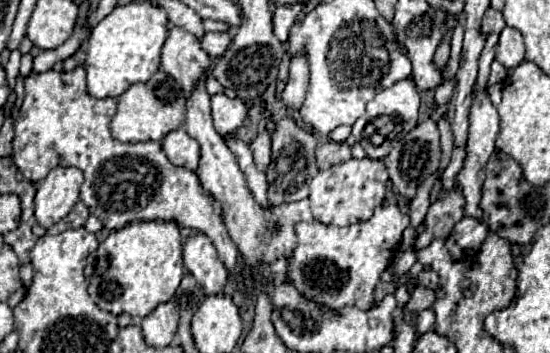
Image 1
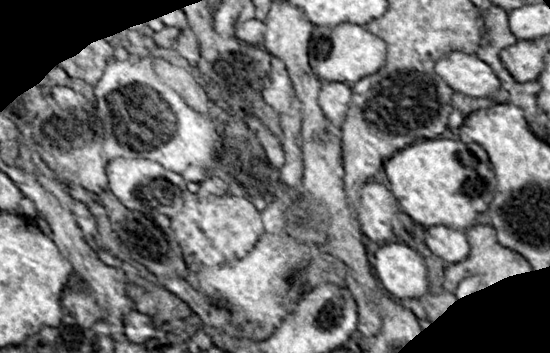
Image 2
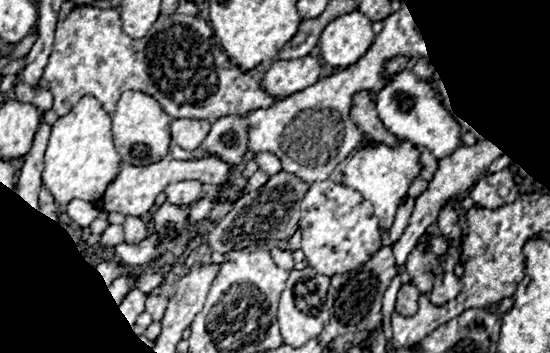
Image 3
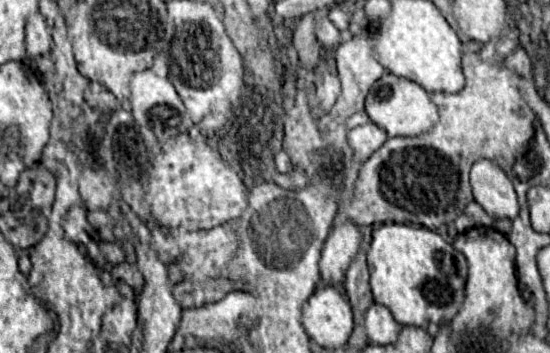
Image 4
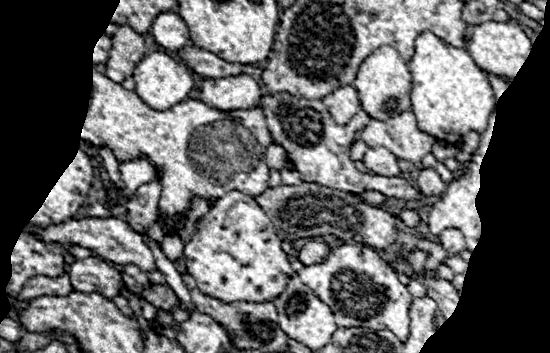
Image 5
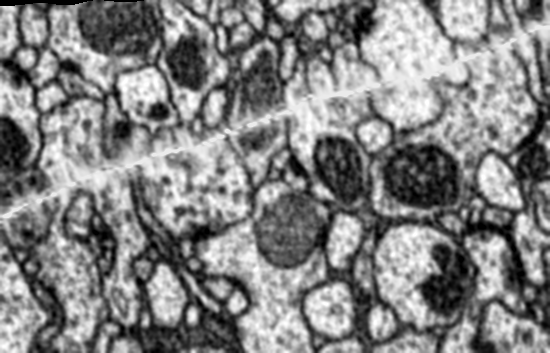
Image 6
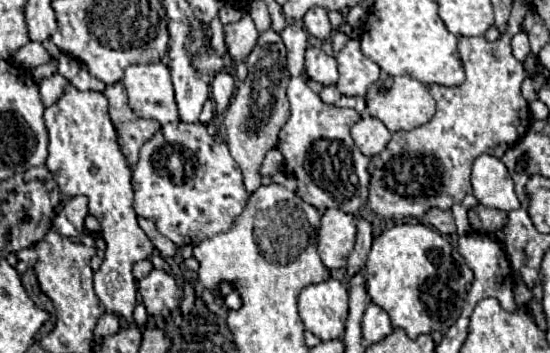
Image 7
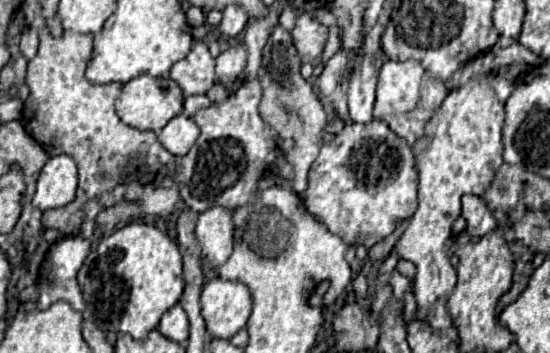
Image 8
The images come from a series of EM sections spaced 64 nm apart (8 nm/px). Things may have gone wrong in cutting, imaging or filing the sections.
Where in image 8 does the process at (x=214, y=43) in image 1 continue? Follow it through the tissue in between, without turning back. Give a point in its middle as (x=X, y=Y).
(x=234, y=18)

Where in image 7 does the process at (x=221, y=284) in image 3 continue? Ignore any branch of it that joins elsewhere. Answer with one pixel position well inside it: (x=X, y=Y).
(x=192, y=68)

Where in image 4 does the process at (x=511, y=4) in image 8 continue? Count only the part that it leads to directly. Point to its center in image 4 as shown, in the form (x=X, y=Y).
(x=39, y=41)

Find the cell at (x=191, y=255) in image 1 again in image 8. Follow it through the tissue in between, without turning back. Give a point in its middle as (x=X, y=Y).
(x=214, y=235)

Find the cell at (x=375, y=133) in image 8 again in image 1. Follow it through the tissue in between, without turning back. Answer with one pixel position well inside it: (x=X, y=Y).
(x=348, y=193)

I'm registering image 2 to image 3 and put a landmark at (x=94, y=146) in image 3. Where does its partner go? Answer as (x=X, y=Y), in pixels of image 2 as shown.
(x=335, y=3)

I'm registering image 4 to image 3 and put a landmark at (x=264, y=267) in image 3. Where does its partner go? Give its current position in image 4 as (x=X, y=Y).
(x=215, y=108)

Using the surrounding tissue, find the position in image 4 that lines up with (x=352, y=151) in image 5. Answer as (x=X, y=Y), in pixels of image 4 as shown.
(x=326, y=112)

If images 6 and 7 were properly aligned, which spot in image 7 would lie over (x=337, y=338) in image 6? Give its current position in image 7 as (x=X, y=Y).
(x=331, y=340)

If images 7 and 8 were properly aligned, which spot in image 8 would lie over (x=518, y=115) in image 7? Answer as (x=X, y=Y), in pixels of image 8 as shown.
(x=31, y=115)

